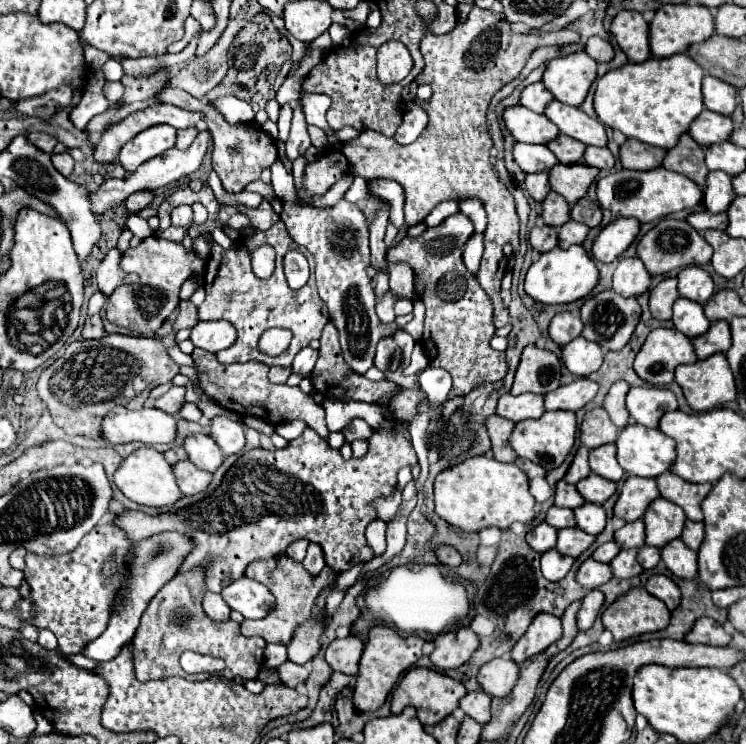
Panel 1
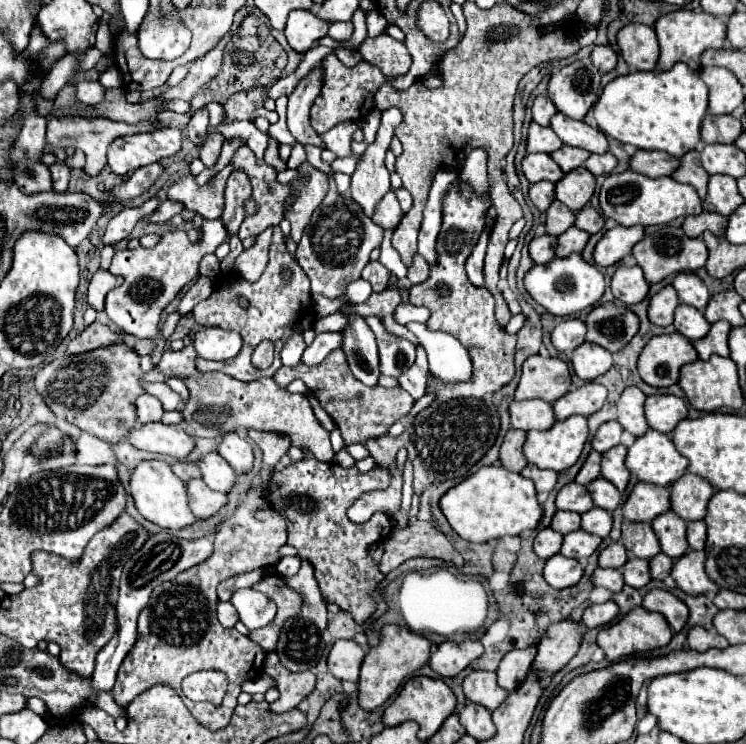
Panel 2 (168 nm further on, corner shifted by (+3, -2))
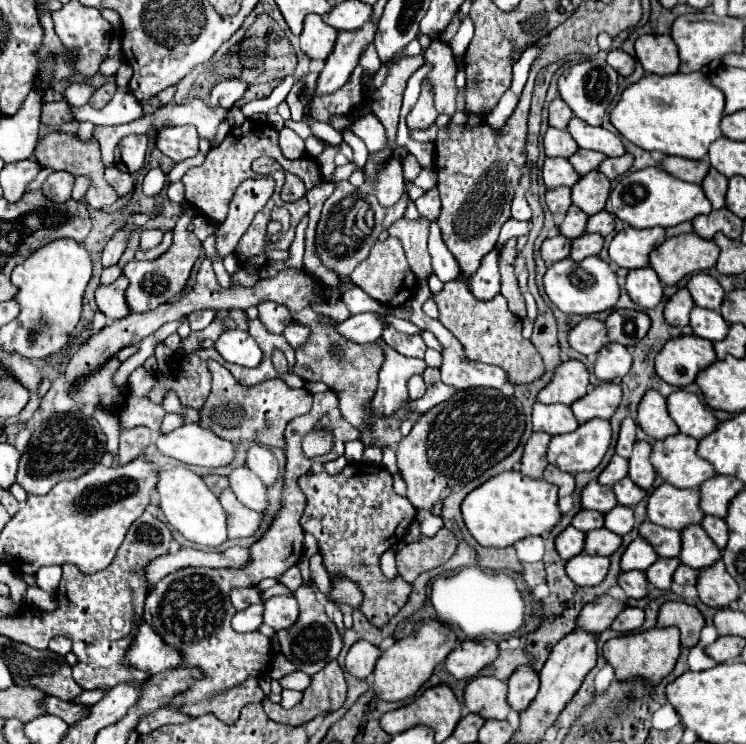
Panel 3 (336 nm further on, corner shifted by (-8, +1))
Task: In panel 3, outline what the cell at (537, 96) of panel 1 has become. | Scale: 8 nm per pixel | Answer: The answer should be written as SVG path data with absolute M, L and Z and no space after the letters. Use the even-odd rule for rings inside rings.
M554 99L550 103L548 115L550 115L550 125L556 127L556 129L566 129L568 127L568 121L574 117L572 109L562 99Z

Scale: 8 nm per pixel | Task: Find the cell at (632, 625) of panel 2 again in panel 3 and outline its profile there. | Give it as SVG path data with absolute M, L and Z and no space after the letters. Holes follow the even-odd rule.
M668 627L668 629L648 629L644 633L638 635L626 635L626 637L614 637L610 641L606 641L604 649L602 649L604 659L614 667L616 679L618 681L628 681L634 677L642 677L646 683L646 689L652 691L666 675L672 673L678 655L680 655L680 631L676 631L676 627Z

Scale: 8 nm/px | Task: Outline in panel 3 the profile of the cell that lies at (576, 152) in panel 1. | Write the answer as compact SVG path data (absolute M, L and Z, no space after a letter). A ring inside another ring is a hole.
M578 149L578 151L572 155L570 163L572 163L572 167L574 167L580 175L586 175L586 173L590 173L590 171L598 169L598 165L600 165L604 159L606 159L606 155L604 155L604 153Z

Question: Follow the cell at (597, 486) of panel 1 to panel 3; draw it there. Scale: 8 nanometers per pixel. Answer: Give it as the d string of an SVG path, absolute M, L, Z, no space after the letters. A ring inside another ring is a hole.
M622 479L622 481L618 481L614 487L614 493L616 493L616 499L618 499L618 503L620 505L628 505L628 507L634 507L634 505L638 505L644 497L646 497L646 491L644 489L640 489L632 479Z

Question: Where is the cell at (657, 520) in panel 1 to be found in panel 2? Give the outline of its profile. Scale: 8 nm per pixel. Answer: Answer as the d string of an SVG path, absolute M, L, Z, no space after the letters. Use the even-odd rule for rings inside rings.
M667 510L665 514L659 514L653 522L653 532L657 534L657 540L661 544L661 552L669 558L679 558L687 552L689 544L685 538L685 522L673 512Z

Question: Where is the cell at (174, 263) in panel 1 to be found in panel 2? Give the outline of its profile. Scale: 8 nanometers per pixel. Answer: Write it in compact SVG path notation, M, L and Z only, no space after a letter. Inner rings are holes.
M205 220L203 222L203 240L201 244L191 244L187 234L183 230L173 230L163 234L159 244L155 248L143 248L139 246L137 250L121 250L115 254L109 266L111 274L123 276L125 282L123 286L111 290L105 300L105 312L109 320L127 334L133 334L137 338L157 338L159 344L151 352L153 360L157 362L161 352L163 352L163 338L159 338L159 316L167 308L167 304L187 286L191 280L199 276L199 262L205 254L215 252L219 244L227 240L227 230L225 224L217 220Z

